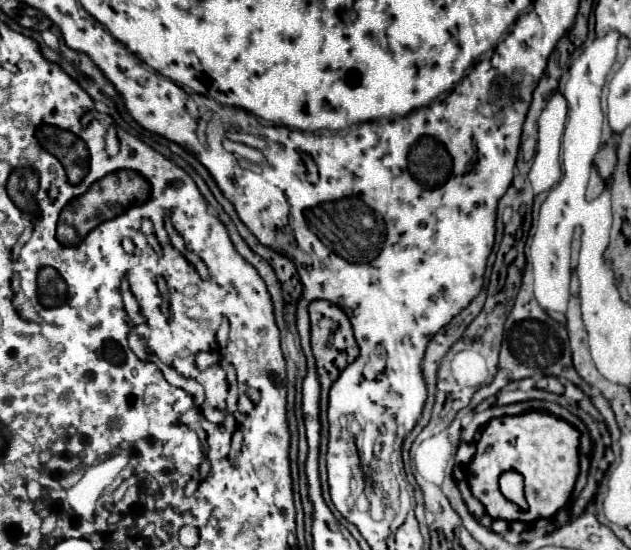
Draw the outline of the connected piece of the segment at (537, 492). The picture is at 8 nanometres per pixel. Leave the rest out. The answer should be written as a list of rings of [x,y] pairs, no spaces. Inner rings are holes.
[[[529,411],[513,417],[495,417],[481,433],[475,449],[477,453],[469,463],[469,489],[473,497],[483,503],[491,519],[535,521],[539,517],[553,517],[567,505],[579,475],[579,431],[567,421],[541,411]],[[511,469],[525,477],[525,499],[529,511],[521,511],[499,491],[499,475]]]

